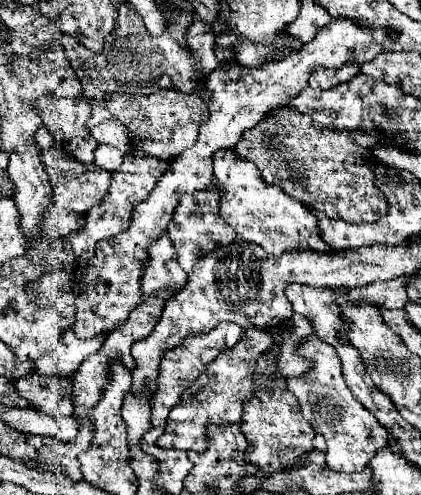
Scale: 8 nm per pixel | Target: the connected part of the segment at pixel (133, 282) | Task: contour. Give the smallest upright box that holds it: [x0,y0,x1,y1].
[73,19,383,339]

